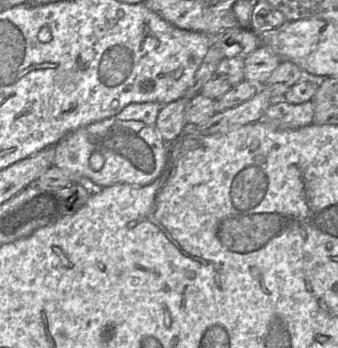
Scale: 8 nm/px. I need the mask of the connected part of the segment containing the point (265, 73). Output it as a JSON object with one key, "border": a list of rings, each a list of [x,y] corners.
{"border":[[[261,45],[244,58],[244,80],[263,85],[281,61],[269,46]]]}

